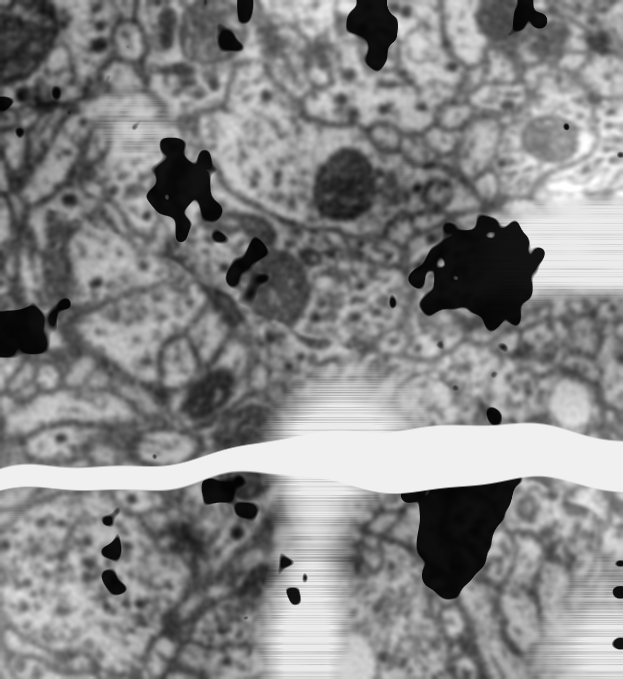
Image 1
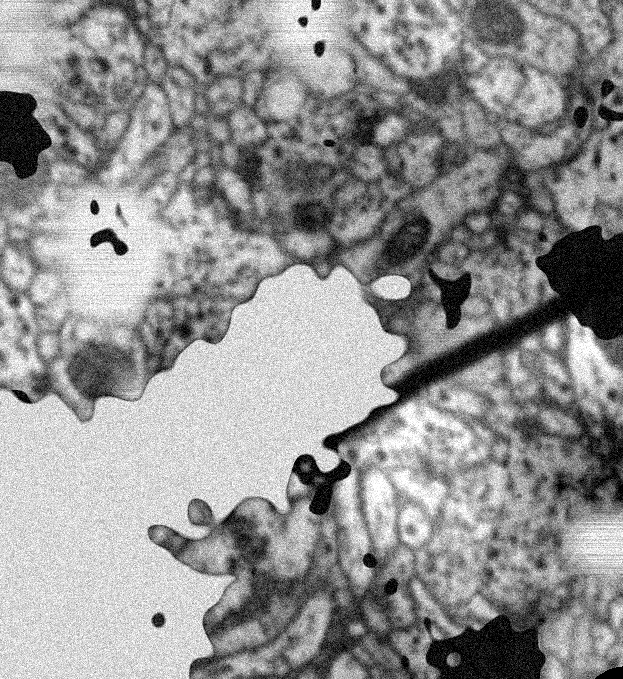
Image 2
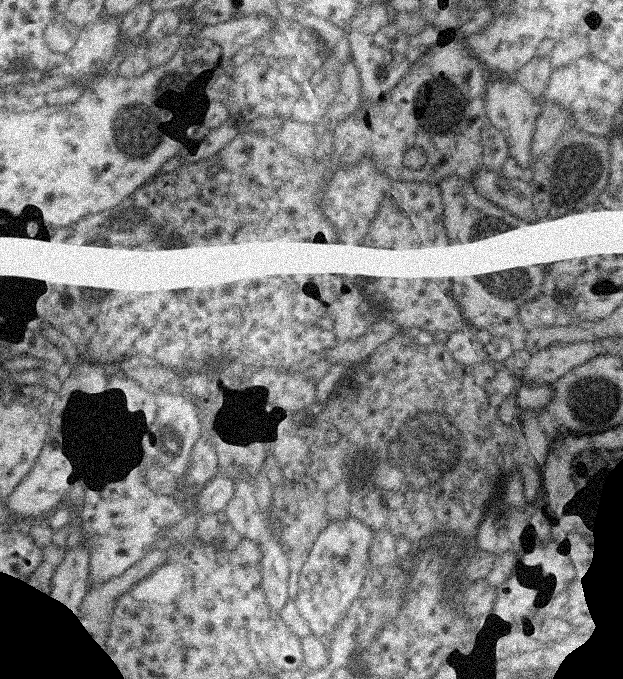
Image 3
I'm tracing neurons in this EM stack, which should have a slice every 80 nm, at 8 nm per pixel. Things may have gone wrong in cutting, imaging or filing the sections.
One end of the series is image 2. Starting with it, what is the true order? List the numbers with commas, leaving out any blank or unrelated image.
2, 1, 3

